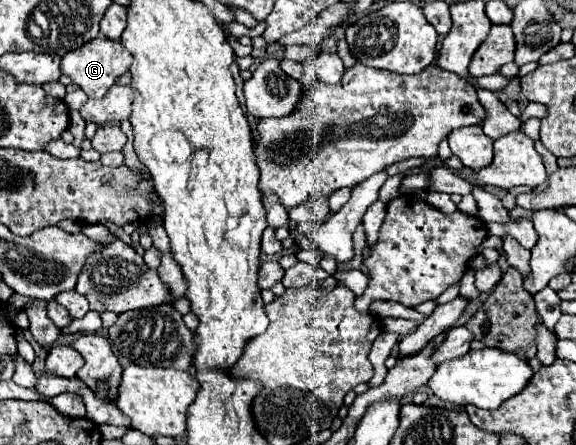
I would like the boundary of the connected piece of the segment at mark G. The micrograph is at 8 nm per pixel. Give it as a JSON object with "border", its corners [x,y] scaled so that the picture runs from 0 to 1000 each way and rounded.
{"border":[[[167,83],[163,92],[153,92],[149,101],[128,115],[118,115],[108,128],[104,155],[108,155],[108,169],[118,169],[125,187],[132,187],[153,218],[174,222],[198,191],[201,173],[222,160],[226,142],[229,142],[229,124],[212,106],[208,92],[191,92],[188,83]]]}

